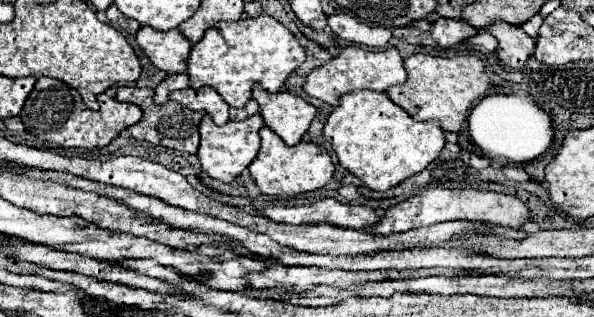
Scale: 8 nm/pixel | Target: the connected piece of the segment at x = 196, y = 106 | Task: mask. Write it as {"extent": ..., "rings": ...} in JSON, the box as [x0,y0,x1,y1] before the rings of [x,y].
{"extent":[169,87,229,125],"rings":[[[201,87],[201,89],[183,89],[169,95],[175,103],[183,103],[185,107],[193,111],[207,111],[215,125],[225,125],[229,121],[229,105],[223,101],[223,97],[213,87]]]}

